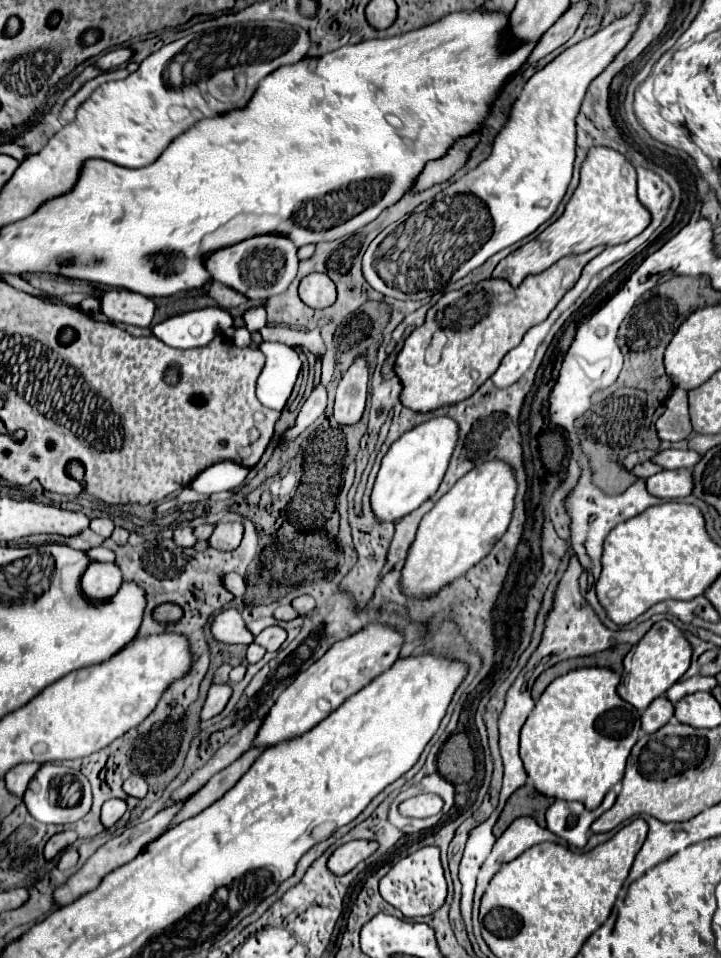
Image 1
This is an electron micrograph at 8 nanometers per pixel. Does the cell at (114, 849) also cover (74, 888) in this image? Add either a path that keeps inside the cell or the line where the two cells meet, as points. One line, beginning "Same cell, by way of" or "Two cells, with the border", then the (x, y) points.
Same cell, by way of (97, 871)

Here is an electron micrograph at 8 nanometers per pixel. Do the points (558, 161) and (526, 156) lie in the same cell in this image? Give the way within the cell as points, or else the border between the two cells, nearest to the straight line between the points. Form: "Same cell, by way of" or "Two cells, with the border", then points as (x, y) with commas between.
Same cell, by way of (539, 160)

